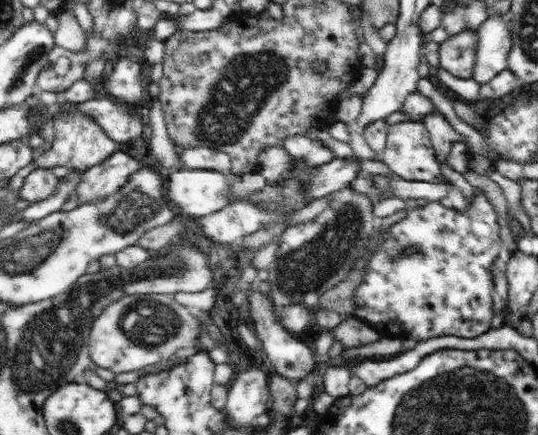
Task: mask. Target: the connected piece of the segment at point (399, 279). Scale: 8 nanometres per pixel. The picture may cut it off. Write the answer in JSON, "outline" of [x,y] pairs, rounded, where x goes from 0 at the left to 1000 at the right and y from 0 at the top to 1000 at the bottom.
{"outline":[[[888,432],[881,434],[883,439],[888,439],[888,448],[883,448],[883,455],[875,462],[872,474],[862,485],[849,485],[844,483],[844,478],[829,478],[829,474],[822,471],[820,464],[797,462],[796,469],[788,476],[777,476],[770,478],[764,485],[758,485],[757,497],[753,501],[749,501],[742,510],[729,517],[723,526],[719,526],[717,538],[714,543],[714,554],[710,554],[710,561],[701,568],[699,577],[690,582],[686,600],[677,618],[675,646],[669,651],[669,655],[665,655],[665,660],[658,669],[658,685],[654,687],[654,697],[658,699],[658,729],[662,729],[665,736],[671,736],[673,740],[688,743],[688,749],[695,752],[695,759],[699,759],[699,763],[706,770],[740,777],[764,775],[775,786],[783,786],[803,777],[814,777],[820,772],[848,772],[859,779],[881,779],[896,770],[896,766],[903,766],[907,759],[914,756],[914,733],[918,729],[918,715],[914,674],[911,674],[911,669],[914,669],[914,623],[911,618],[914,618],[918,600],[922,600],[922,593],[926,591],[926,586],[929,586],[929,572],[933,572],[933,552],[929,552],[929,517],[926,515],[926,494],[922,492],[914,467],[907,464],[903,453],[900,453],[900,448],[892,444],[892,437],[888,437]]]}

